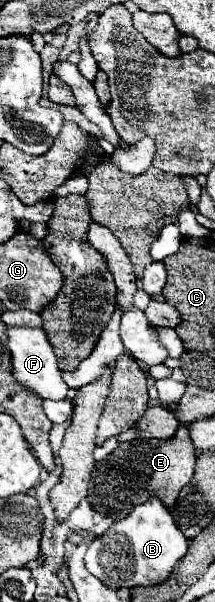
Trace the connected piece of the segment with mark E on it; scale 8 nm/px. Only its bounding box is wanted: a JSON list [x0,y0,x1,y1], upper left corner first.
[89,424,195,520]

